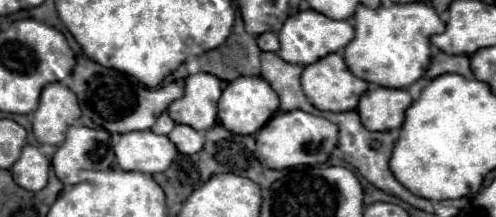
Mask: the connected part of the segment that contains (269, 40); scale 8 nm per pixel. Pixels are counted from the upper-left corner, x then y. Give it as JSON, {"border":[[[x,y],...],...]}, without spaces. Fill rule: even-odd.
{"border":[[[263,33],[257,37],[257,45],[261,51],[279,51],[279,39],[275,33]]]}

